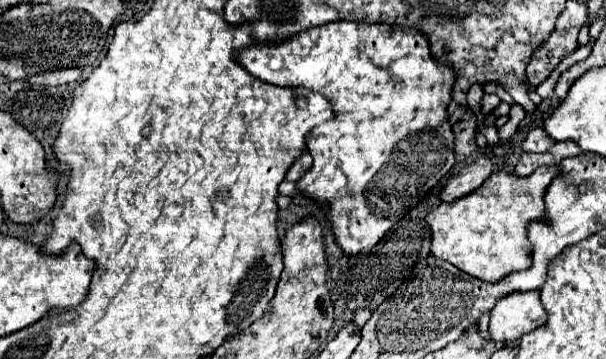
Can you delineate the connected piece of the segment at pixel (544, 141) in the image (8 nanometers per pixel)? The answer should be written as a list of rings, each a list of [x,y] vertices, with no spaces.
[[[535,127],[535,129],[531,129],[529,135],[525,137],[523,149],[525,149],[525,151],[541,151],[541,153],[543,153],[543,151],[547,151],[553,143],[555,143],[555,141],[547,135],[545,129]]]

